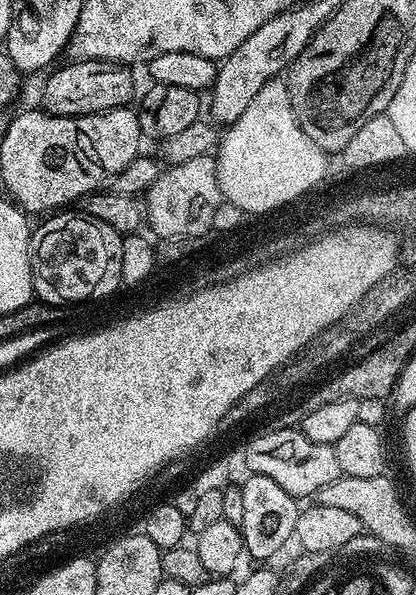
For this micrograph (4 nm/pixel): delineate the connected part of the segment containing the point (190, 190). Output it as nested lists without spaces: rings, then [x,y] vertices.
[[[205,155],[198,159],[186,159],[186,163],[168,165],[148,188],[146,200],[146,225],[157,233],[157,238],[203,238],[204,232],[212,229],[214,211],[218,211],[222,200],[215,156]]]

